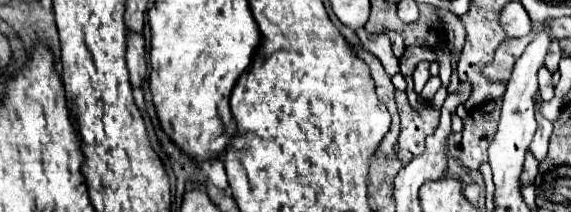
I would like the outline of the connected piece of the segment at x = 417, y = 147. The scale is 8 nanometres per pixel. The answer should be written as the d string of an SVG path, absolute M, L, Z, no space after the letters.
M406 92L396 94L396 104L402 120L400 124L402 132L398 136L398 158L402 160L402 164L408 164L410 160L414 160L424 152L424 142L426 142L424 132L432 132L438 128L440 112L432 110L430 106L424 112L416 112L408 104Z

